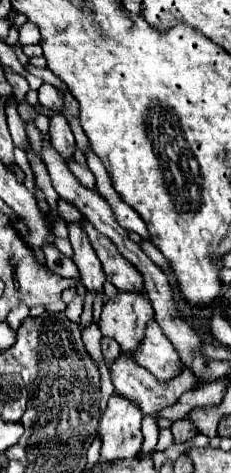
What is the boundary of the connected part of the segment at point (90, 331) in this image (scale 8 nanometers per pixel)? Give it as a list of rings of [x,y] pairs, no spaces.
[[[93,322],[91,326],[87,326],[87,328],[83,330],[83,342],[85,342],[85,348],[87,348],[87,352],[91,354],[91,358],[93,358],[95,362],[99,362],[99,360],[103,358],[99,340],[101,340],[101,330],[99,330],[99,326]]]

